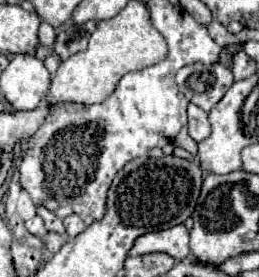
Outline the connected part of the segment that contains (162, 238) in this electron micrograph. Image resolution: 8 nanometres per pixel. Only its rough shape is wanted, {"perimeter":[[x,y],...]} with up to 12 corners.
{"perimeter":[[183,224],[149,232],[135,240],[129,256],[167,252],[189,256]]}

